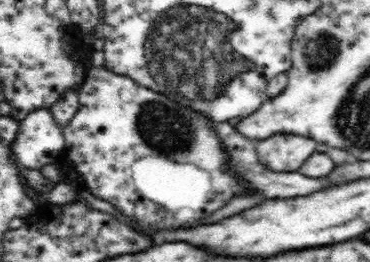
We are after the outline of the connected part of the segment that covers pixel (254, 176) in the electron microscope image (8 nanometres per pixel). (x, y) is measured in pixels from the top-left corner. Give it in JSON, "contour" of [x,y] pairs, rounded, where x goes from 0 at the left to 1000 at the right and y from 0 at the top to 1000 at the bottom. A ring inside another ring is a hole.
{"contour":[[[581,466],[576,481],[581,481],[581,504],[592,511],[603,557],[614,557],[614,573],[619,573],[624,626],[630,626],[635,656],[651,679],[662,679],[695,733],[711,733],[722,756],[797,756],[797,748],[830,748],[830,740],[846,740],[846,733],[889,718],[884,679],[830,679],[805,649],[797,656],[732,656],[711,622],[700,626],[695,576],[689,576],[692,538],[668,527],[668,515],[651,519],[651,508],[641,504],[619,466],[597,466],[597,473]]]}

